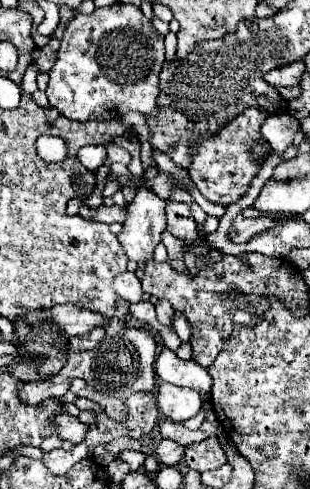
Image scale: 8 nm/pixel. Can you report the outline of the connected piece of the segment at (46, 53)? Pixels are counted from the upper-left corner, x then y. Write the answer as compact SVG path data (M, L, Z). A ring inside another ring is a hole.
M59 24L57 30L53 32L53 36L51 36L51 42L49 42L47 46L43 46L41 50L33 52L33 60L39 64L41 72L43 72L43 70L49 70L49 68L55 64L55 58L57 58L57 50L59 50L59 42L61 42L63 30L65 30L65 26Z

